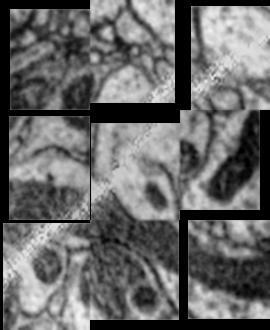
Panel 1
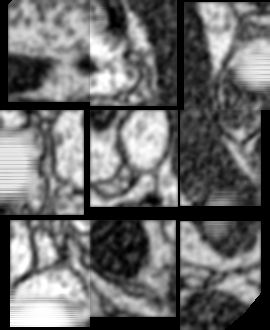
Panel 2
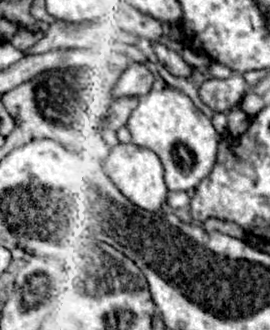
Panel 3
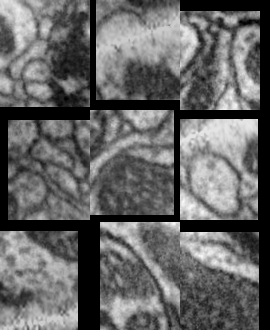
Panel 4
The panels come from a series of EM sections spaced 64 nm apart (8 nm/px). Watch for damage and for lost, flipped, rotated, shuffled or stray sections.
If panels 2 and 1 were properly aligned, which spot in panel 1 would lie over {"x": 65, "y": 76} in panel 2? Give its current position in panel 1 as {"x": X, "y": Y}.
{"x": 240, "y": 148}

